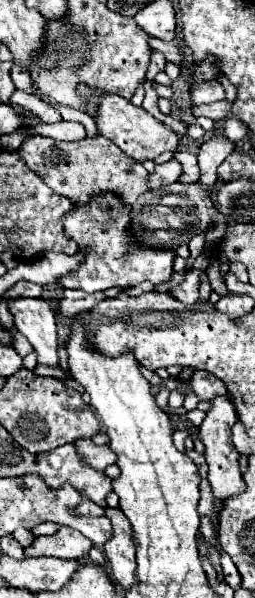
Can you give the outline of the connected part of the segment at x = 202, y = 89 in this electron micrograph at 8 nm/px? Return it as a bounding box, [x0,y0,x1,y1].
[190,80,224,106]

